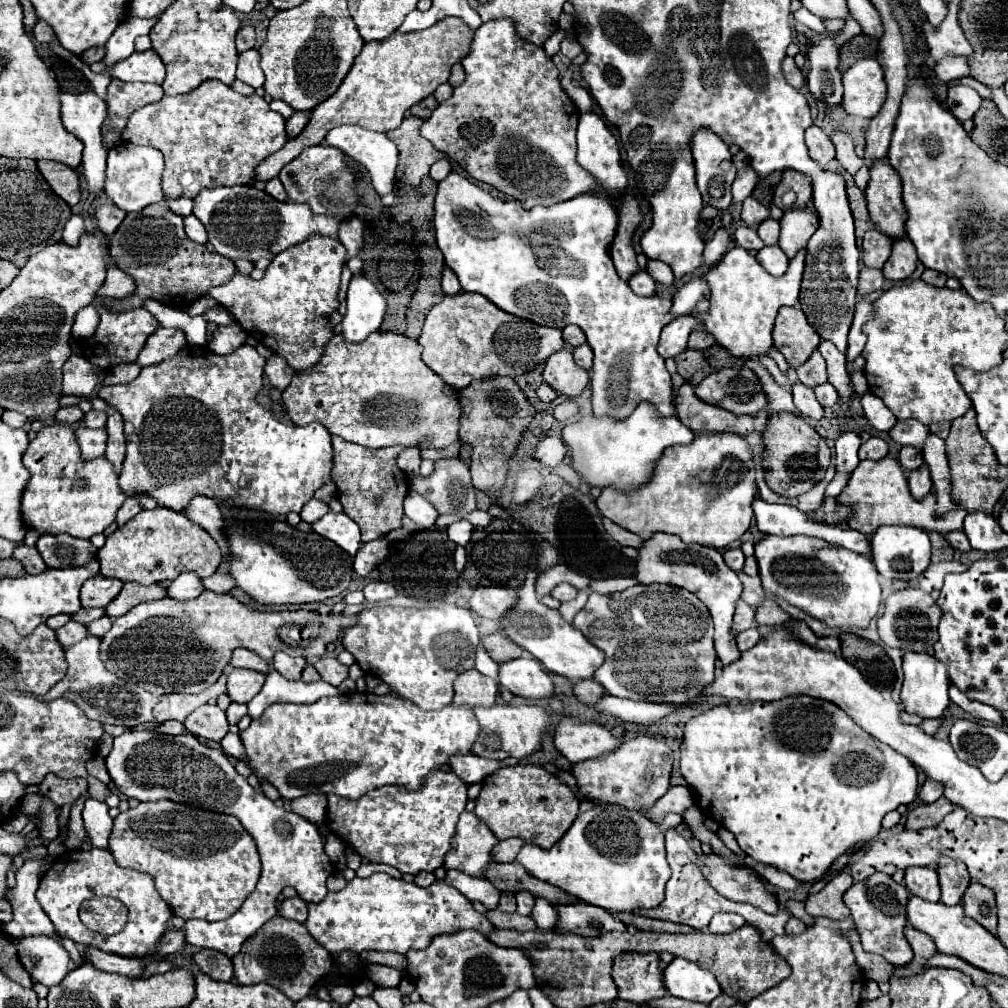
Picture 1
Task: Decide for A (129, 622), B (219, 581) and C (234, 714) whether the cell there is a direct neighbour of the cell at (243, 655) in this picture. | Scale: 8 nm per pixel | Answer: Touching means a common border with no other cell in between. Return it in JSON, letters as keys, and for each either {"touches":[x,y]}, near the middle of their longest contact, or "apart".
{"A":{"touches":[248,650]},"B":"apart","C":"apart"}

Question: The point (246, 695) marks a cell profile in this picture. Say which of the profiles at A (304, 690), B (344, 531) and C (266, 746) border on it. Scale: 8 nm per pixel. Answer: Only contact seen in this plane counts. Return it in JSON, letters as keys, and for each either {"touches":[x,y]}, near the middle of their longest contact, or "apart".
{"A":{"touches":[258,691]},"B":"apart","C":"apart"}

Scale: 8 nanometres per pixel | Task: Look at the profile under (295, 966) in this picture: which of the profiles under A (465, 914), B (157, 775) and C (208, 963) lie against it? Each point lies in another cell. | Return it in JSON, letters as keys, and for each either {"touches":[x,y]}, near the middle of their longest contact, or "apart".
{"A":{"touches":[316,941]},"B":{"touches":[252,935]},"C":{"touches":[232,968]}}

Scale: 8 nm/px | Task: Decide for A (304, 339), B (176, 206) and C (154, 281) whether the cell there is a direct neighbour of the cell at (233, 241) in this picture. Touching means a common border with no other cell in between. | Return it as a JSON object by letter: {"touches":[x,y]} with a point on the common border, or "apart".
{"A":{"touches":[304,241]},"B":{"touches":[193,206]},"C":{"touches":[224,256]}}

